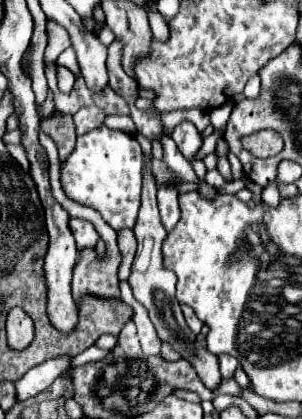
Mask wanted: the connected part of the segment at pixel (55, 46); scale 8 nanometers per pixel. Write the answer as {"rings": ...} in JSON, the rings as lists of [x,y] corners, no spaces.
{"rings":[[[51,21],[47,23],[47,33],[49,33],[49,45],[47,45],[47,51],[45,51],[45,63],[55,63],[55,59],[67,47],[71,47],[71,37],[69,37],[65,27],[53,25]]]}

